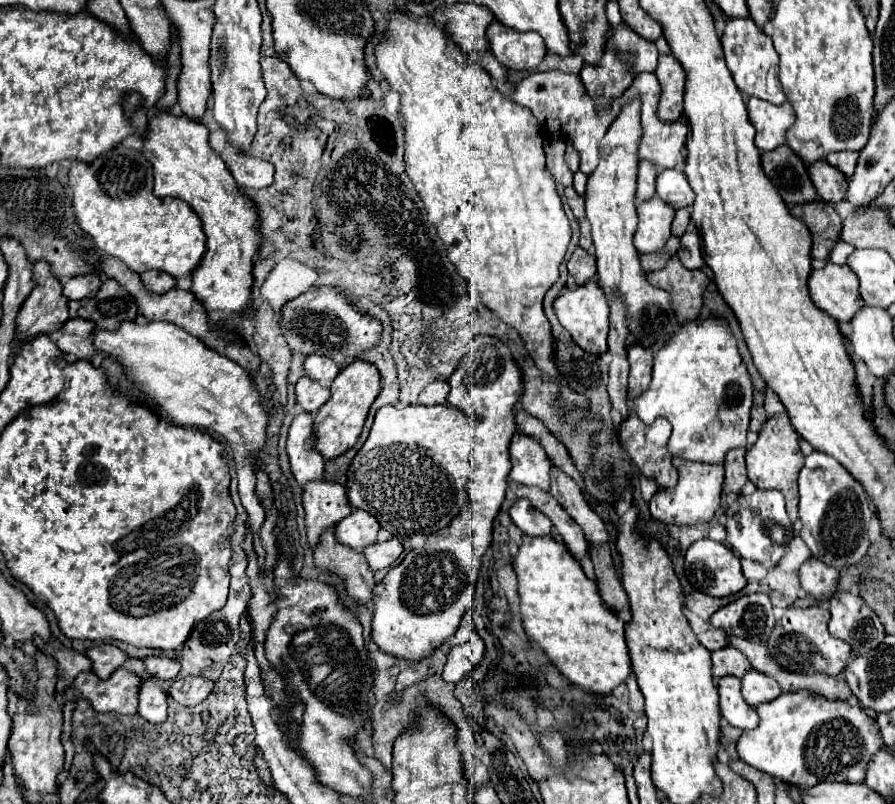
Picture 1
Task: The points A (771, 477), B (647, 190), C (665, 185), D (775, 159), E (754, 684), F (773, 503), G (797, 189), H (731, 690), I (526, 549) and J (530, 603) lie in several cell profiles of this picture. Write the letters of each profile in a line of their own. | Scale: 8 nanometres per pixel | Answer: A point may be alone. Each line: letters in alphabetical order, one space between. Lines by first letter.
A
B
C
D G
E
F
H
I J

